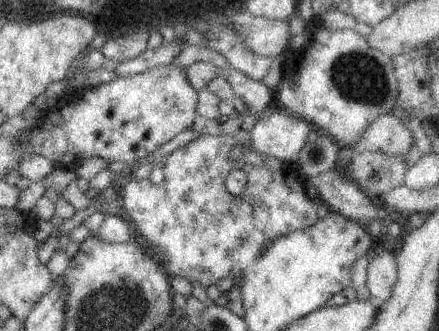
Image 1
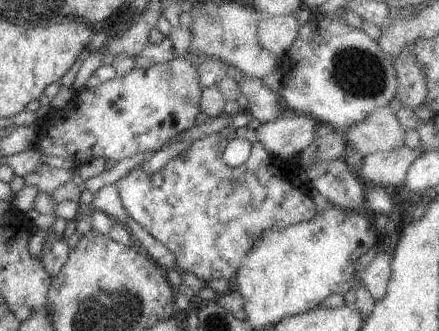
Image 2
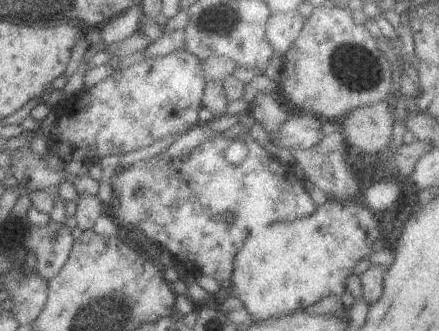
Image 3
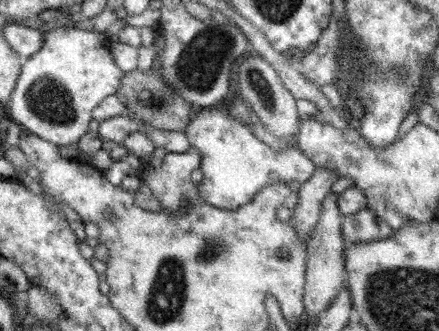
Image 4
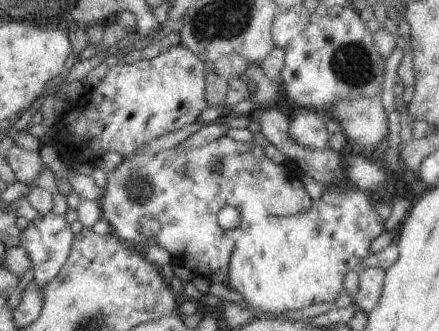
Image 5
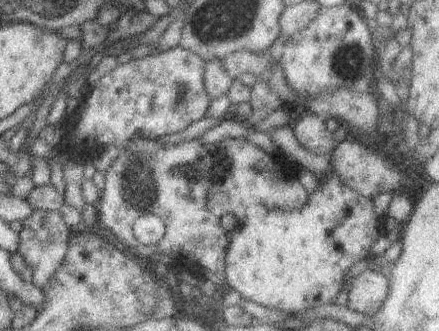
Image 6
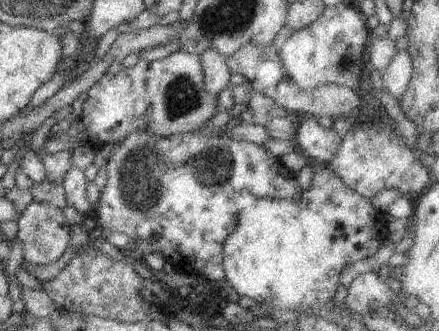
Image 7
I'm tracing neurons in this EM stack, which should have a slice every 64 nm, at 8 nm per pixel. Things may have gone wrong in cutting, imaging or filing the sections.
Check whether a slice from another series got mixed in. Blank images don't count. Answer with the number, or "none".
4

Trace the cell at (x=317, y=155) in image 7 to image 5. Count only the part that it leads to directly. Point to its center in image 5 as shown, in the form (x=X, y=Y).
(x=309, y=130)

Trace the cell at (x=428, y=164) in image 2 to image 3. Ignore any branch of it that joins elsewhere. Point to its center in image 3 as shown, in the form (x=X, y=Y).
(x=435, y=170)

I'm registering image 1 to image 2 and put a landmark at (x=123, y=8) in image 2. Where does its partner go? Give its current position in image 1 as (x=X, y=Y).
(x=123, y=8)

